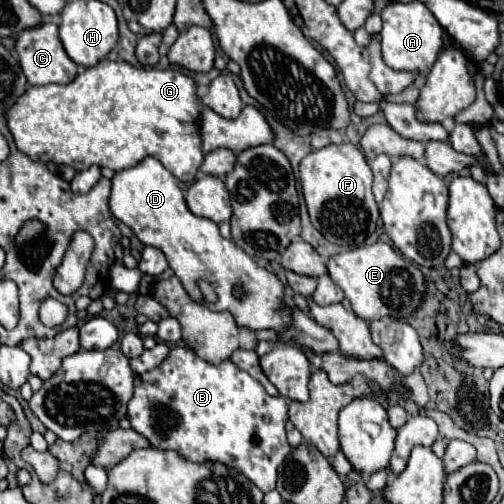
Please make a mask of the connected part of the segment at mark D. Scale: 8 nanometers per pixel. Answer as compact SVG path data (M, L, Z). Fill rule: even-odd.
M149 155L135 167L115 173L111 183L113 187L109 195L109 209L115 219L125 223L143 245L153 245L167 255L169 267L175 271L185 291L193 299L205 301L197 283L207 281L219 295L219 301L209 305L211 311L231 311L237 325L255 331L275 329L277 333L281 333L289 329L291 309L283 301L281 281L265 267L259 267L231 239L221 237L213 221L193 215L185 203L179 181L161 165L159 159ZM237 287L245 289L243 299L237 299L233 295Z

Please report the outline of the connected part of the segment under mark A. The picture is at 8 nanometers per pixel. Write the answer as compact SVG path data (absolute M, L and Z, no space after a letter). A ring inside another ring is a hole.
M393 1L381 11L381 19L383 19L381 31L383 61L395 71L411 71L425 77L443 47L443 27L437 23L433 13L421 1L413 3Z

